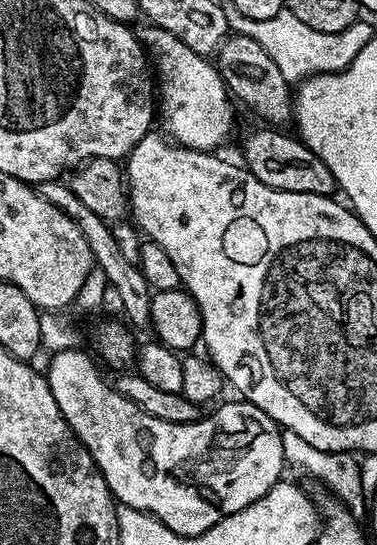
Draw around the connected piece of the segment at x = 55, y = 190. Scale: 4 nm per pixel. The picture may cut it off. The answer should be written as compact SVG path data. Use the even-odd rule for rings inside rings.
M52 179L46 183L40 184L41 196L47 201L51 201L51 205L55 205L57 209L63 213L67 213L67 217L71 217L71 221L75 221L75 225L79 225L80 232L86 237L88 247L91 249L96 266L104 270L110 288L117 293L117 297L121 303L121 307L126 315L124 318L136 329L148 330L150 328L150 297L151 288L146 278L143 277L141 270L137 265L129 263L120 252L113 235L110 232L108 222L101 219L95 213L91 213L91 209L87 209L87 205L83 205L83 201L79 201L79 197L75 197L75 193L71 193L68 182L61 179Z

